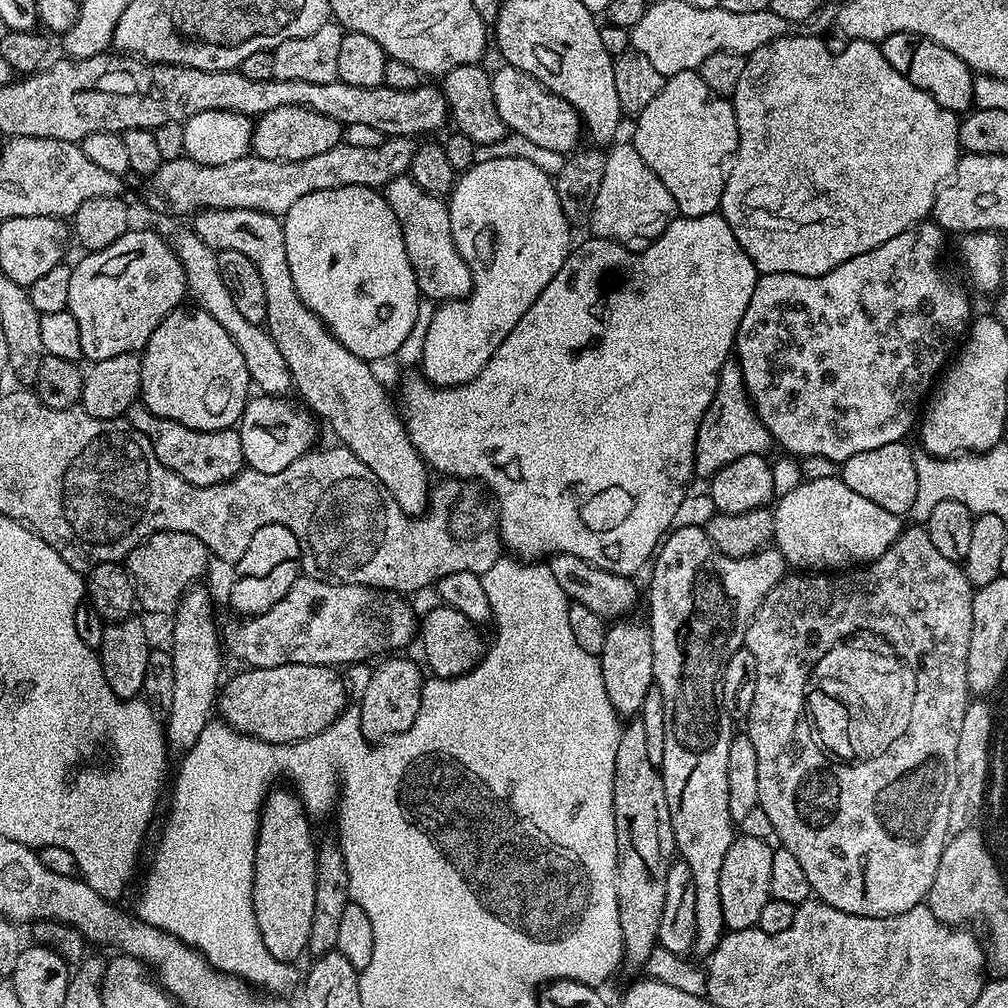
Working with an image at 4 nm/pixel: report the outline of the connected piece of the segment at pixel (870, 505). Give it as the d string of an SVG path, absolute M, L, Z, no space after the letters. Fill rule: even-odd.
M839 475L827 476L826 478L807 478L801 479L801 484L796 484L780 501L777 499L774 504L772 517L774 518L774 546L781 554L784 555L785 565L794 567L796 570L848 570L853 566L863 566L865 564L873 564L878 558L882 558L882 554L886 554L886 550L890 550L890 546L900 536L902 531L901 517L890 514L890 510L882 510L882 506L877 506L875 502L869 502L868 499L862 498L862 494L854 494L854 490L850 490L850 486L846 486L846 482L841 480Z

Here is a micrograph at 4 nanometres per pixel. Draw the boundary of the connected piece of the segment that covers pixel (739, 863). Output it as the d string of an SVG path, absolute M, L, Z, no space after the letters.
M743 834L733 839L718 874L718 898L722 901L722 918L727 931L737 932L756 927L762 915L762 906L766 906L766 902L772 899L770 870L773 863L774 850L766 842Z

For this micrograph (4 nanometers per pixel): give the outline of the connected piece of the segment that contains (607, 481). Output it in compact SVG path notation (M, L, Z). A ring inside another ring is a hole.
M719 214L710 216L677 215L666 230L651 241L640 253L614 240L591 238L565 260L558 274L544 287L542 294L522 314L522 318L506 334L502 346L494 350L490 362L470 382L452 388L438 388L423 375L408 376L400 384L398 412L405 431L418 454L433 473L444 472L445 477L457 480L474 480L490 493L500 522L500 543L513 557L524 562L551 558L557 552L574 554L596 568L619 576L635 577L640 567L653 559L674 522L679 503L689 491L688 483L696 471L696 435L698 426L714 398L718 374L733 355L736 331L740 329L742 314L754 294L758 273L754 262L738 246L734 230Z

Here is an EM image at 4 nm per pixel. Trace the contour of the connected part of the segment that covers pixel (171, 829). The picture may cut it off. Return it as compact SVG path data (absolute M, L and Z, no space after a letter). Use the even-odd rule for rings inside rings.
M223 722L208 723L198 742L187 749L185 756L188 757L180 764L180 777L172 792L172 809L160 836L160 849L152 860L152 877L144 884L144 921L158 930L169 932L171 936L177 936L183 944L192 945L218 971L238 976L265 993L284 994L296 976L295 967L278 962L278 958L266 950L266 942L262 942L262 934L258 930L258 918L254 918L252 883L260 813L264 797L277 782L283 781L280 780L283 776L288 776L287 783L304 803L305 813L313 817L324 816L332 807L335 809L340 798L340 783L336 776L336 740L339 737L327 728L308 740L293 744L267 744Z

